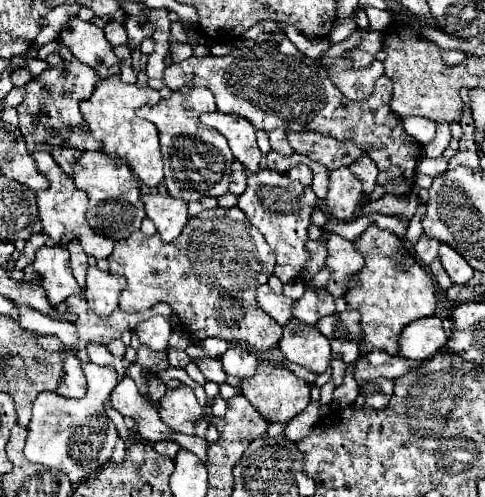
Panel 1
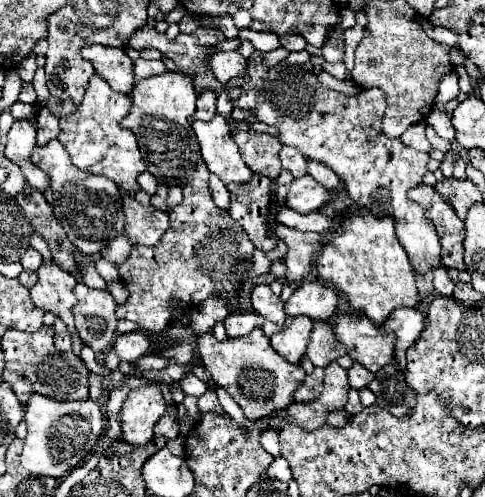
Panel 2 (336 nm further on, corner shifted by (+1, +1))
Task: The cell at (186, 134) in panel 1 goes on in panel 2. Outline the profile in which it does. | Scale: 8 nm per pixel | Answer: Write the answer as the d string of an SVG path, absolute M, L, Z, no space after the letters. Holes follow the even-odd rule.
M166 72L160 76L152 76L146 80L138 80L134 84L132 90L132 110L130 114L122 120L124 128L130 128L136 138L138 138L138 146L142 150L142 158L148 166L148 172L154 174L154 178L164 184L164 186L182 186L184 182L188 182L188 176L192 176L192 168L196 168L198 160L200 160L200 146L196 140L196 134L192 132L192 126L188 122L188 118L196 112L196 90L192 84L192 78L182 74L182 72Z

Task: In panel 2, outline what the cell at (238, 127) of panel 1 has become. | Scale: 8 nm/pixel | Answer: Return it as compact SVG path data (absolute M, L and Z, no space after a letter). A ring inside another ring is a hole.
M216 114L210 122L194 122L192 128L210 172L218 174L224 184L246 184L252 180L254 172L240 158L238 146L230 136L230 126L222 114Z

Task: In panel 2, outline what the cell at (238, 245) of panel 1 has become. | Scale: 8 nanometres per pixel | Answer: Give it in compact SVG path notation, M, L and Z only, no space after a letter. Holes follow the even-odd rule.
M200 162L192 180L182 188L182 204L170 210L170 228L156 246L132 246L130 256L122 264L116 264L120 280L130 290L128 300L116 308L118 320L132 320L148 332L164 332L174 322L178 308L196 308L210 296L220 296L228 306L238 308L240 284L252 268L256 248L244 228L214 204L208 174L206 164Z

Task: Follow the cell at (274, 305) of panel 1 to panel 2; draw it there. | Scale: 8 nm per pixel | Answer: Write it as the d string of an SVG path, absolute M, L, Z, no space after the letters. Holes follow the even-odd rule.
M256 286L250 294L252 298L252 306L254 310L270 320L270 322L276 322L278 326L282 326L286 322L286 312L284 312L284 302L280 300L280 296L276 296L270 286Z

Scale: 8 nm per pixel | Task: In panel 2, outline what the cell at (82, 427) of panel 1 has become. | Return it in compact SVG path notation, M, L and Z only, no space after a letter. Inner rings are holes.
M34 394L26 404L28 436L24 438L24 450L20 454L22 466L32 474L62 478L66 472L88 460L98 444L98 438L106 430L106 416L100 404L92 400L66 400L58 402L42 394Z

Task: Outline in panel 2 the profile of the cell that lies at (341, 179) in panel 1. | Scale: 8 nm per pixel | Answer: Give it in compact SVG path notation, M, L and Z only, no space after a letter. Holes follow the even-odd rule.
M302 176L290 184L286 204L300 214L308 214L328 204L330 198L332 198L330 190L326 190L322 184L312 180L312 176Z

